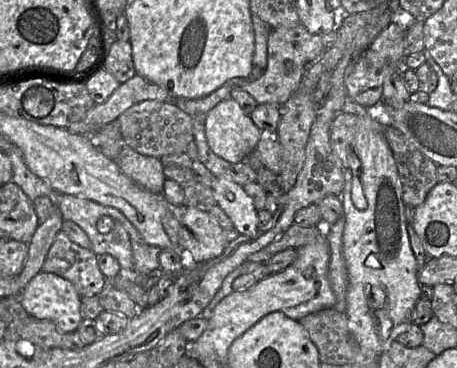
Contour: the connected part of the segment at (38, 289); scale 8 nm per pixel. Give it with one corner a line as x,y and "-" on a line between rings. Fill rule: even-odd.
38,273
24,288
21,303
31,317
50,320
66,333
76,331
83,320
81,296
70,281
54,273

